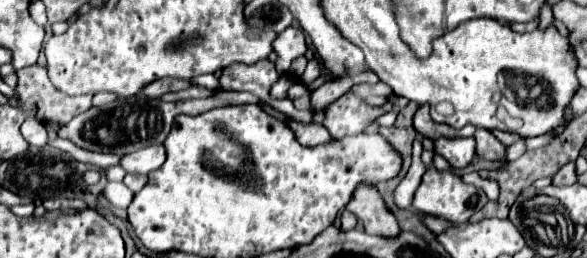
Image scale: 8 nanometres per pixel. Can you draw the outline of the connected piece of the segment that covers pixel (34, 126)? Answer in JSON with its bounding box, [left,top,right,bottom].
[22,118,48,146]

